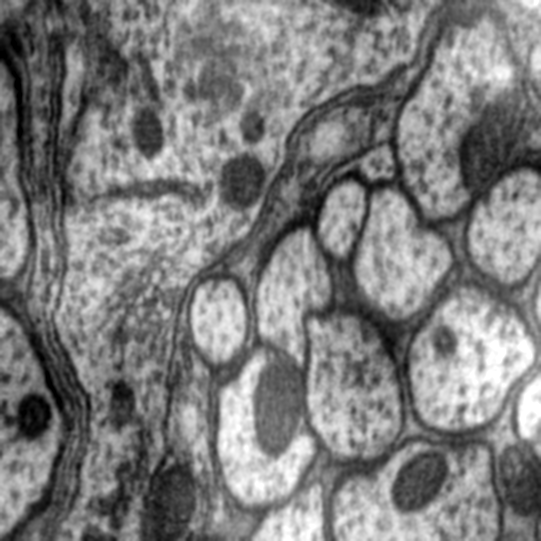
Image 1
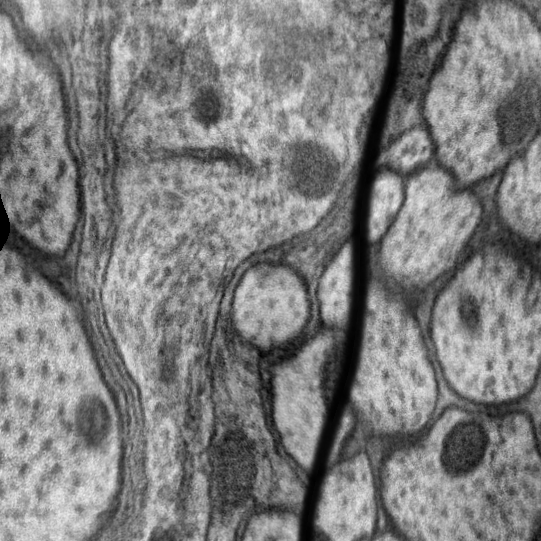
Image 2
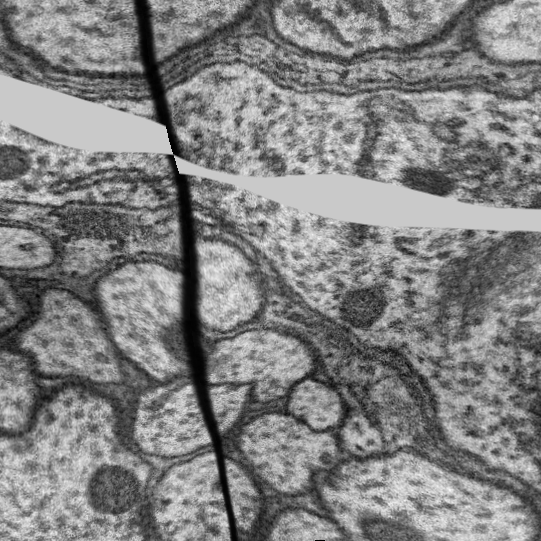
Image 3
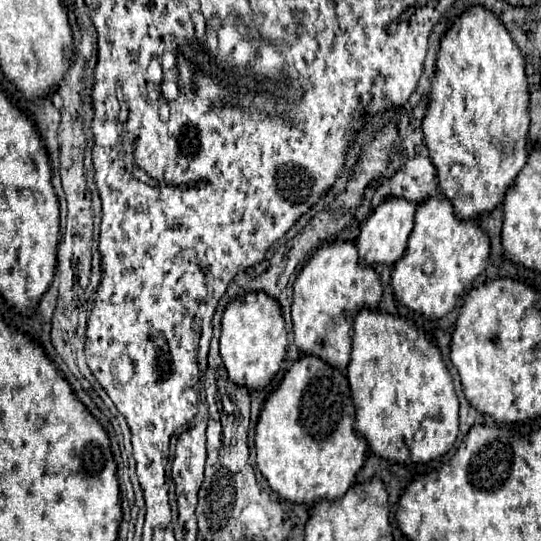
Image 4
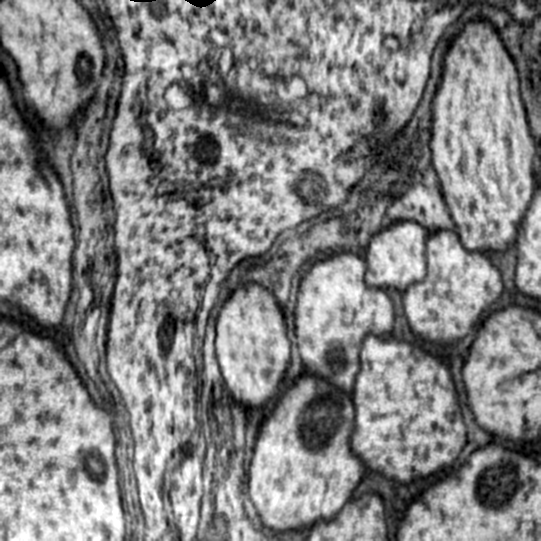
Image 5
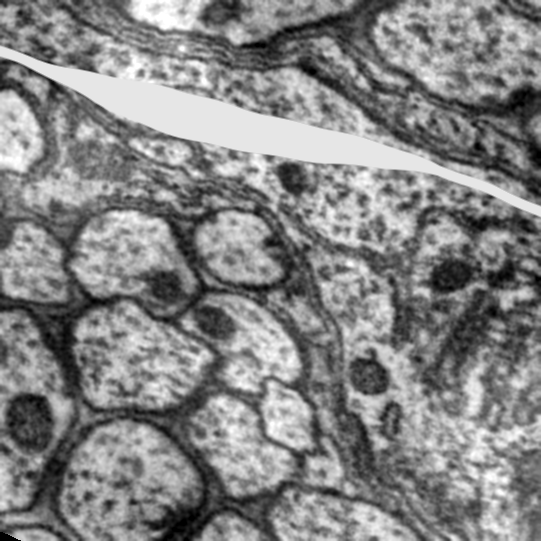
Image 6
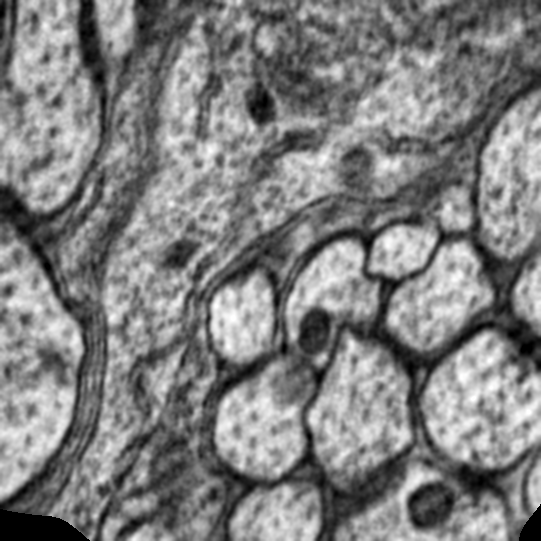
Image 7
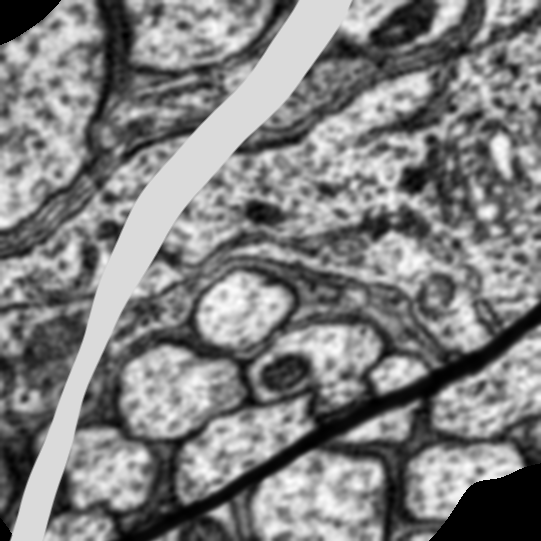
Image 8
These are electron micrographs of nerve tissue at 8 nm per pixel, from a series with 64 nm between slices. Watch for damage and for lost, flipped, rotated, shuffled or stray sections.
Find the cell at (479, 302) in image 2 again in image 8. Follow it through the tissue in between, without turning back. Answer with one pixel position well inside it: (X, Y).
(322, 515)

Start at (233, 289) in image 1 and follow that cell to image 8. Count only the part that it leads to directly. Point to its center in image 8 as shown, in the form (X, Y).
(237, 314)

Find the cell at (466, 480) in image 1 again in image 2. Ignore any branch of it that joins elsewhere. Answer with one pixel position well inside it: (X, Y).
(468, 492)

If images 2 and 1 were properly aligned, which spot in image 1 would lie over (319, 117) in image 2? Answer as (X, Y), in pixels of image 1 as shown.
(256, 130)

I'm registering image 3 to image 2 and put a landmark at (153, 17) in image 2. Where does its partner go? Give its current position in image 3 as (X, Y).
(521, 130)

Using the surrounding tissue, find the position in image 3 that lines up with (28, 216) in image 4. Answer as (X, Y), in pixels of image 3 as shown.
(345, 28)

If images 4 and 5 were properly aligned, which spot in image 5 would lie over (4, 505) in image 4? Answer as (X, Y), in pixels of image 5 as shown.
(5, 495)

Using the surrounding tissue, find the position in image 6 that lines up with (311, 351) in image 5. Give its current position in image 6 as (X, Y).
(225, 303)

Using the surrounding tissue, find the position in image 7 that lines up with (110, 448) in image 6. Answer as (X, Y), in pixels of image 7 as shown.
(449, 421)

